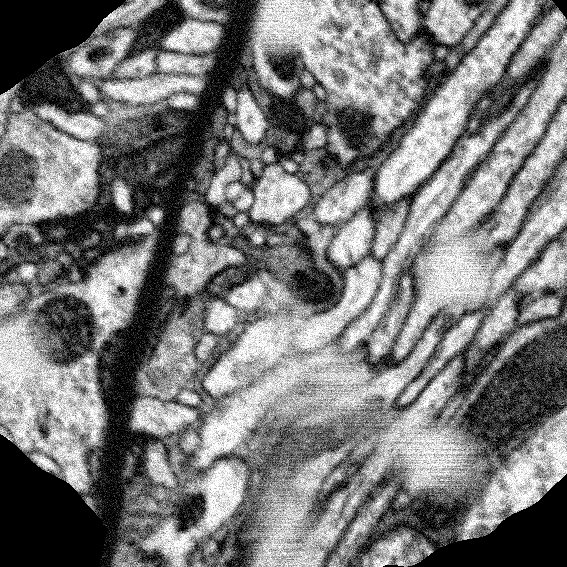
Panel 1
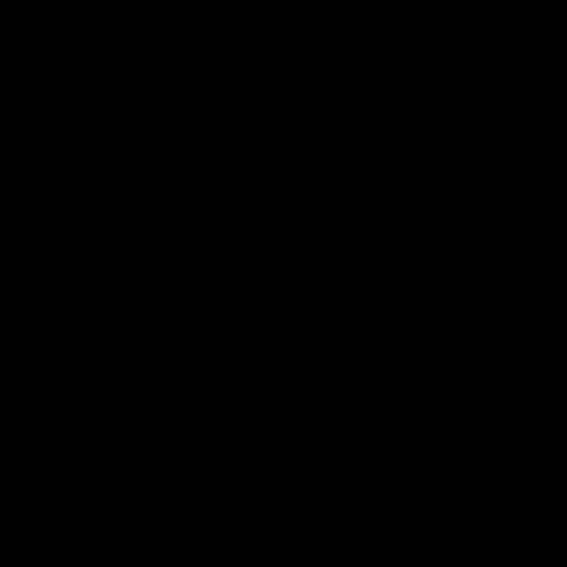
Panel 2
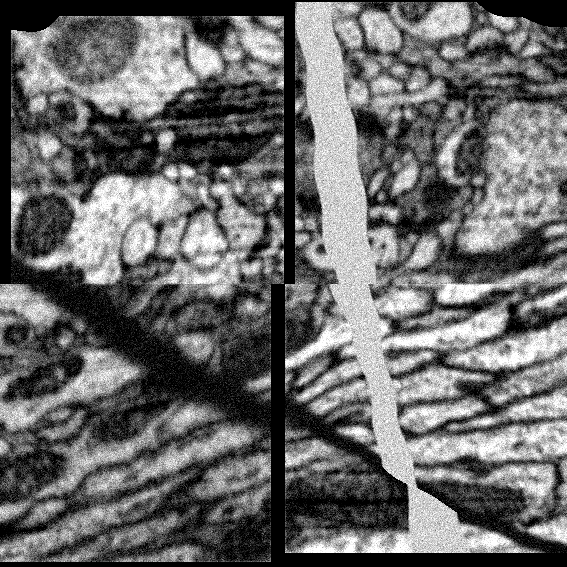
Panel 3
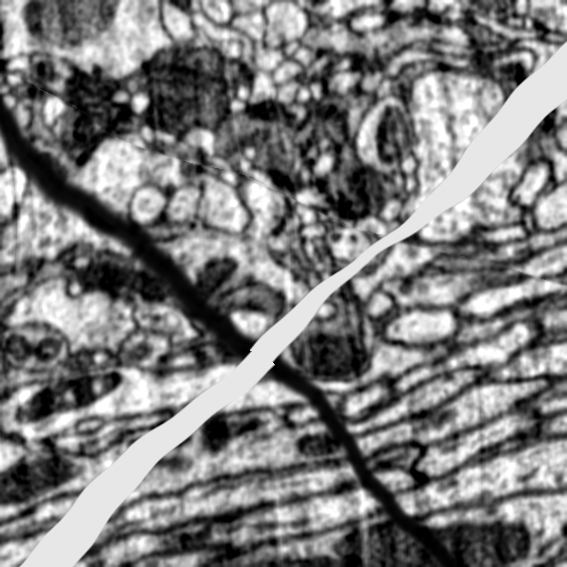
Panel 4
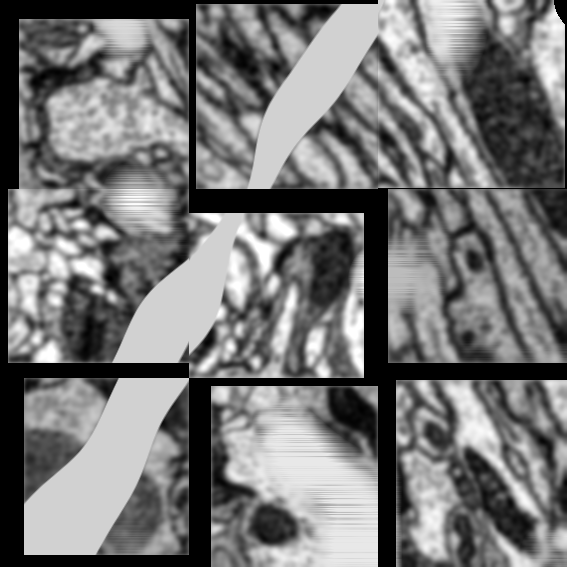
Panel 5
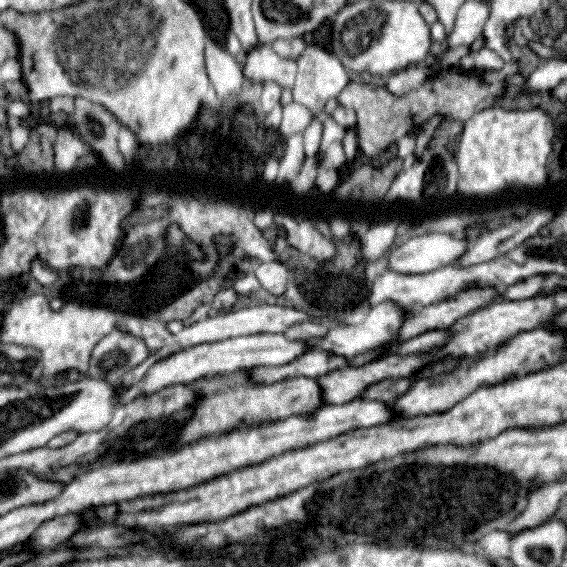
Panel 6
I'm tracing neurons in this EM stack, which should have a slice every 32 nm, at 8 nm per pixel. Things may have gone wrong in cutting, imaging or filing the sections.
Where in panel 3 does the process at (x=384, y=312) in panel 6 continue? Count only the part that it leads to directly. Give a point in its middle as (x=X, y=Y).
(x=311, y=371)

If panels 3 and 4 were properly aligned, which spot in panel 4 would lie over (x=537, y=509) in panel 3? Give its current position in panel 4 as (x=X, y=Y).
(x=538, y=552)

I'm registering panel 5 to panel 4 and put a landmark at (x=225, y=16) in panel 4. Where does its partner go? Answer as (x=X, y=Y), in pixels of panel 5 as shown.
(x=26, y=316)

